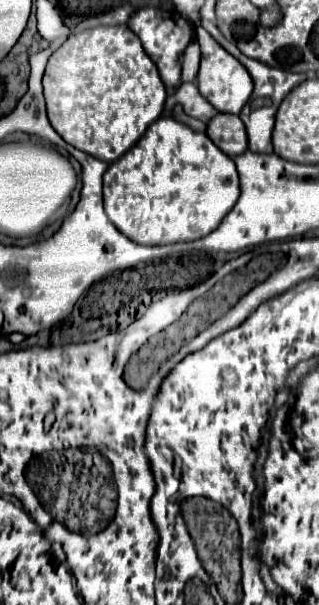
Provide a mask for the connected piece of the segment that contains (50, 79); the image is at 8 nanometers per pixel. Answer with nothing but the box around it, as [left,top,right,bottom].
[43,25,167,163]

